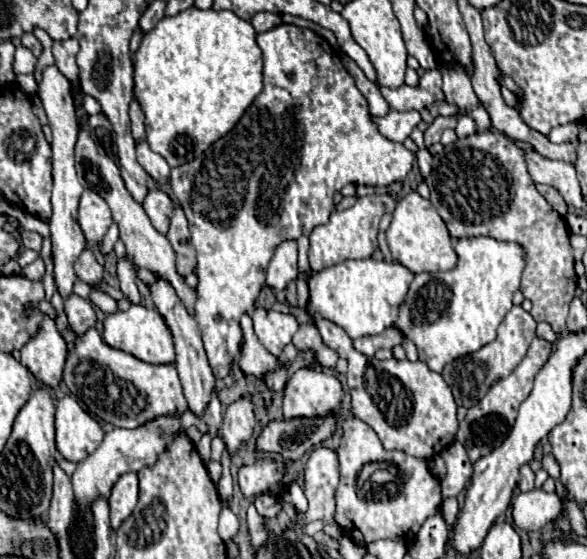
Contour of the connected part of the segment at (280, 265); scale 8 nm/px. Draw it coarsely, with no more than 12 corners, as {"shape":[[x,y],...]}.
{"shape":[[284,241],[268,267],[266,285],[280,291],[298,275],[296,241]]}

